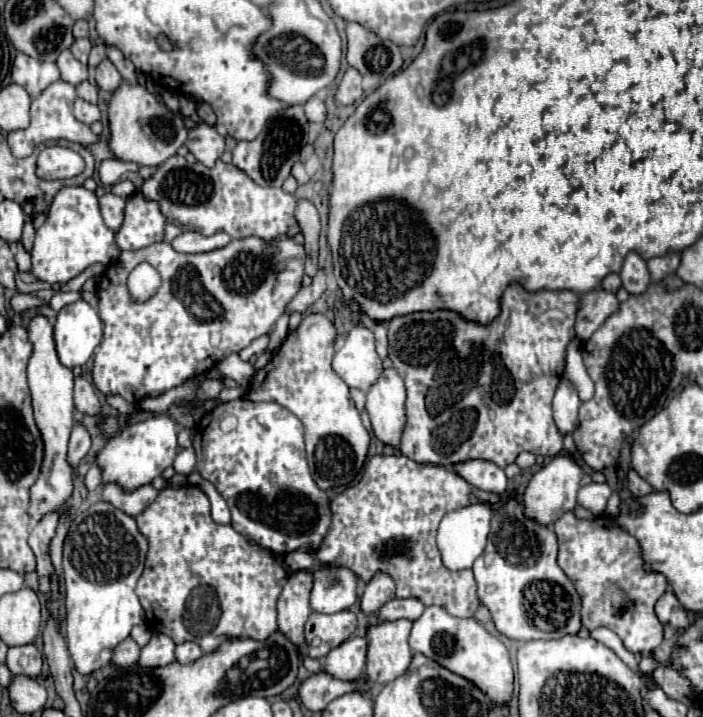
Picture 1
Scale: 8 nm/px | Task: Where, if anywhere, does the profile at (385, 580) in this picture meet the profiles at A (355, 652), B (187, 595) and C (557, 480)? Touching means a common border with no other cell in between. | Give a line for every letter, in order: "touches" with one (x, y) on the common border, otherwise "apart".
A: apart
B: apart
C: apart

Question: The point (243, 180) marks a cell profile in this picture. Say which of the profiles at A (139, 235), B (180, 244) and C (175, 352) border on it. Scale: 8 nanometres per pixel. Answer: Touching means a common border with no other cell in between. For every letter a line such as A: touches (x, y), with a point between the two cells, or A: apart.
A: touches (156, 203)
B: touches (211, 235)
C: touches (256, 236)

